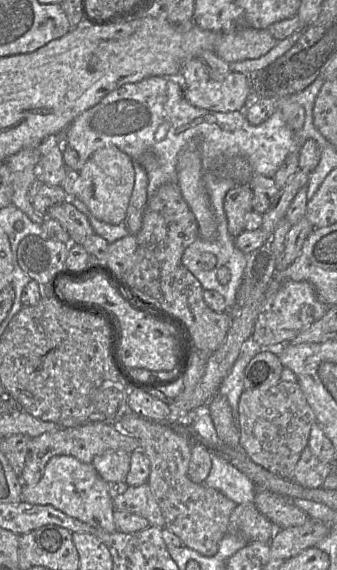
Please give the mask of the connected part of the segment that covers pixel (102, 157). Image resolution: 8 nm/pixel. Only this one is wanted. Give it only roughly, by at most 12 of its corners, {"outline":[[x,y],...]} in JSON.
{"outline":[[115,146],[94,151],[74,196],[97,219],[125,219],[133,159]]}

